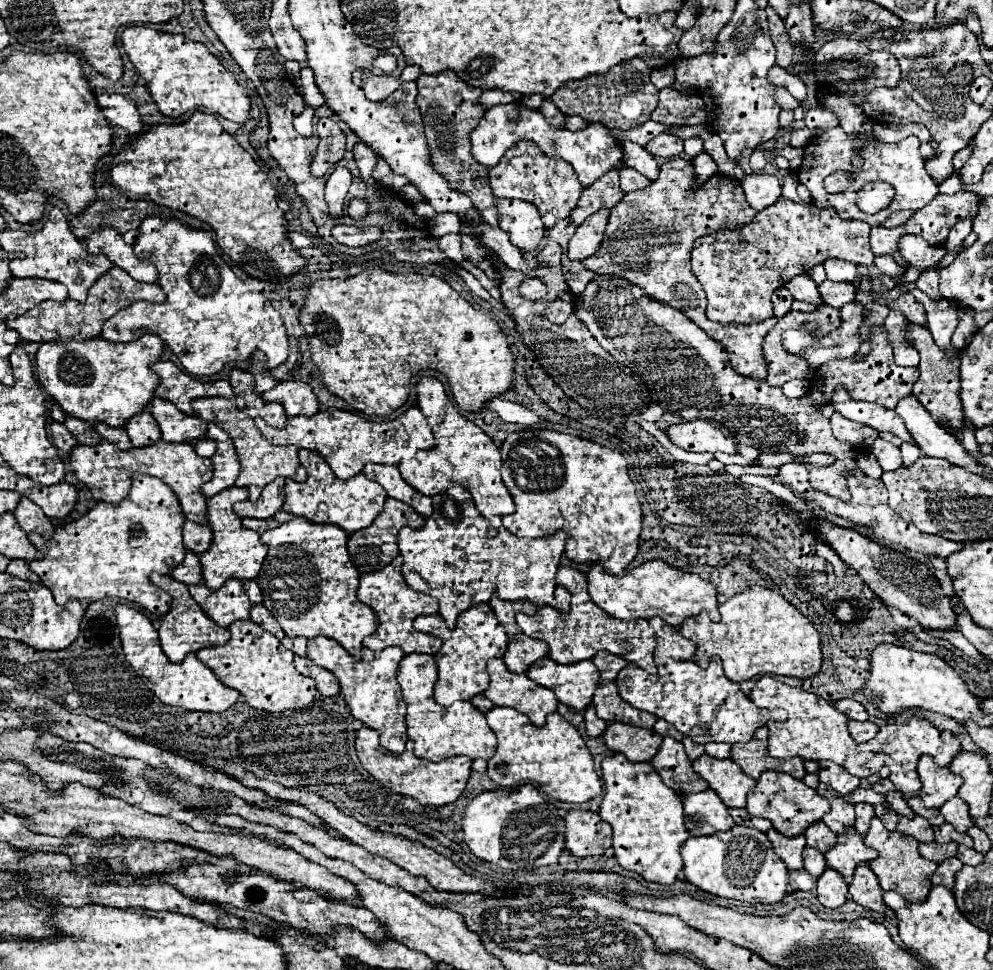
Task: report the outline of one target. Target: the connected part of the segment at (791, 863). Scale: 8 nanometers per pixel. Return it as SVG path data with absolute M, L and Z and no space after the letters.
M775 828L767 832L767 838L775 850L775 854L787 864L789 870L801 870L803 868L803 848L805 848L805 836L783 836Z

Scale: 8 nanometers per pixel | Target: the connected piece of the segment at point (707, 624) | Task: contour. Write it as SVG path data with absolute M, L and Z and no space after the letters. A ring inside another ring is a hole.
M753 586L719 606L721 622L711 622L709 614L687 618L679 632L697 642L693 662L707 666L713 656L719 656L725 674L733 682L745 682L755 676L777 674L793 678L813 678L821 670L819 634L793 604L789 604L779 592Z

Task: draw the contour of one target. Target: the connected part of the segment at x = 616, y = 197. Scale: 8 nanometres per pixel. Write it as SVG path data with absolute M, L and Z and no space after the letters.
M609 170L603 178L593 182L589 188L583 190L577 206L571 212L571 220L575 226L579 226L587 216L603 210L603 208L615 208L615 204L623 198L623 192L619 188L619 170Z

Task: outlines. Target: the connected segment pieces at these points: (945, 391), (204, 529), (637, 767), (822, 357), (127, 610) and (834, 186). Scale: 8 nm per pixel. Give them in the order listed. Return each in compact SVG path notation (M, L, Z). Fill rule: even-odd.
M911 324L909 326L909 338L913 340L913 346L921 354L921 364L919 364L919 380L913 386L913 396L925 406L925 410L941 422L943 416L949 418L949 424L955 430L961 430L961 400L959 400L959 358L947 360L945 352L933 342L931 332L925 326Z
M185 522L183 526L183 544L187 550L193 550L195 554L203 554L203 550L207 550L211 546L213 534L209 530L209 526L203 524L193 524L193 522Z
M623 754L603 758L603 780L605 796L599 816L613 828L613 850L621 868L637 872L647 882L673 884L683 870L679 850L689 838L681 798L663 784L649 762L633 764Z
M851 302L841 308L841 324L823 338L815 338L809 330L785 330L781 342L785 352L803 356L811 368L819 368L831 358L849 358L859 350L857 328L863 322L863 306Z
M121 604L121 606L117 606L115 614L117 614L117 626L121 632L121 644L123 644L127 662L149 682L149 690L153 690L153 694L163 704L181 706L185 710L225 712L227 708L231 708L237 702L239 692L221 684L217 680L217 676L211 674L211 670L205 664L201 664L195 654L189 654L181 664L169 662L169 658L163 654L163 650L159 646L157 630L153 628L151 620L143 612Z
M835 172L835 174L825 178L827 192L841 192L841 190L845 190L851 184L853 184L853 178L849 174L845 174L845 172Z

